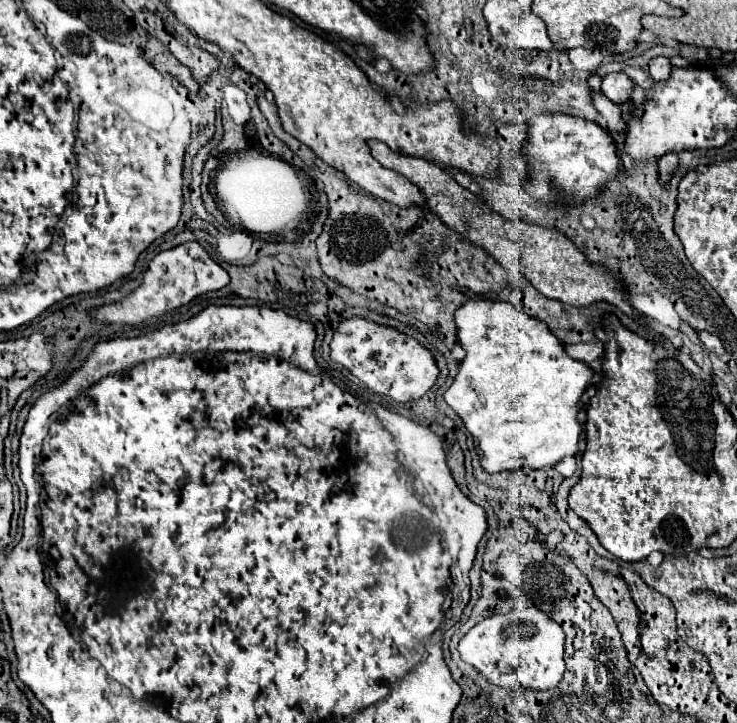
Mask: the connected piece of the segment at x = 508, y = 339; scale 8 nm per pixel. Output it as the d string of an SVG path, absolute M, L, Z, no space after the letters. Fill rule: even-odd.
M467 301L453 319L465 359L443 399L473 435L483 469L487 473L519 467L543 469L553 467L563 457L573 457L581 433L575 405L593 371L571 359L545 323L531 319L511 303Z

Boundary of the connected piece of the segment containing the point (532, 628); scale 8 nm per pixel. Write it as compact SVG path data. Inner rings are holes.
M525 607L511 611L509 615L483 619L461 637L457 651L465 663L473 665L489 683L497 687L511 691L515 683L519 683L527 689L547 691L559 685L565 673L563 641L565 633L559 623L551 621L535 607Z

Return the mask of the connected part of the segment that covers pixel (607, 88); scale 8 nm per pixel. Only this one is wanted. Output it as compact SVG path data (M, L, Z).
M607 73L601 77L601 91L613 103L625 101L631 97L631 79L623 73Z

